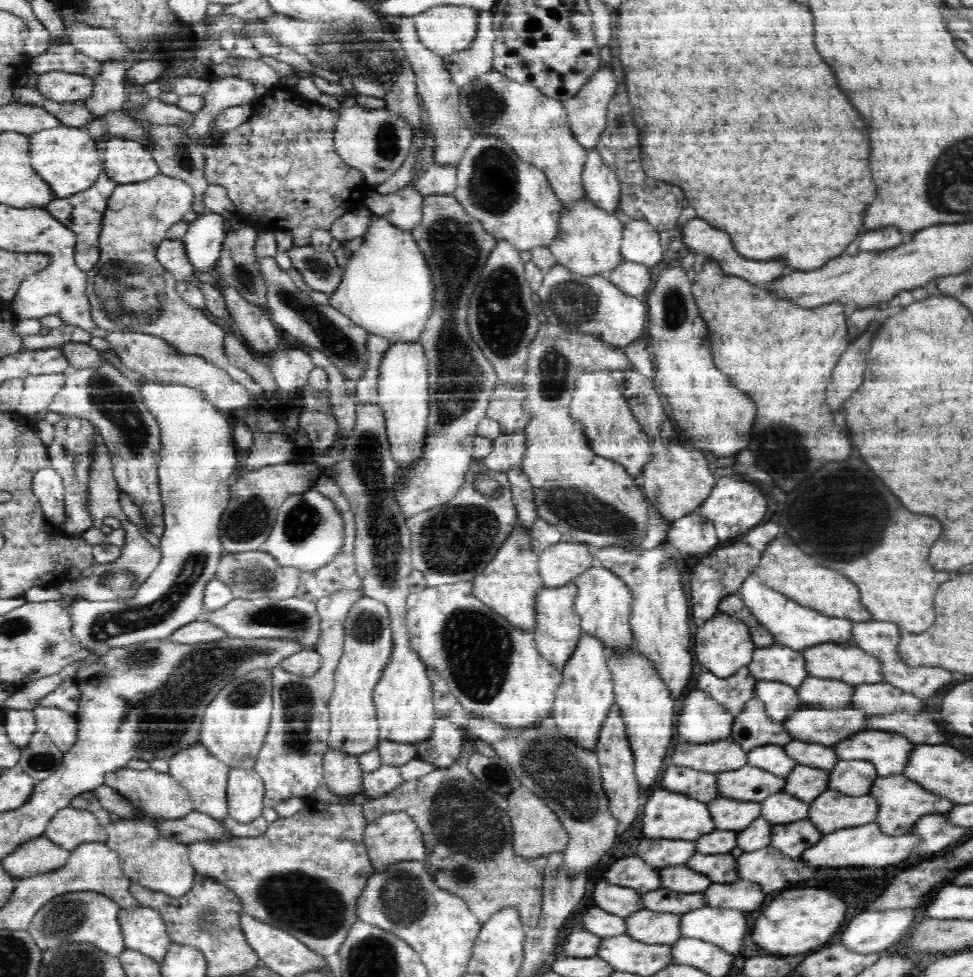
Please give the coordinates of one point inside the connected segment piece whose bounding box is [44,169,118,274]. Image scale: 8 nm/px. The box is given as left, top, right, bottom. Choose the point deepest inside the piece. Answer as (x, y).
(82, 213)

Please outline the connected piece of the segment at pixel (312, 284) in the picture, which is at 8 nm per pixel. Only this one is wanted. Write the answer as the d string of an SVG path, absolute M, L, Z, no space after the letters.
M294 244L289 250L289 257L310 289L330 295L339 288L344 269L336 263L332 251L316 251L310 244Z

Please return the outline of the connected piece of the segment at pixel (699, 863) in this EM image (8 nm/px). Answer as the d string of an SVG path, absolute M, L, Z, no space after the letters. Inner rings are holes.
M730 852L722 854L696 853L690 860L688 866L696 872L710 877L713 883L730 883L738 880L738 867L736 860Z

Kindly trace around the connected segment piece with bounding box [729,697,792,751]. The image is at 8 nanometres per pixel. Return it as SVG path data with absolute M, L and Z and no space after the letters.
M758 697L748 701L742 712L735 716L729 738L740 743L740 746L747 751L767 744L784 746L792 741L792 735L784 727L784 723L768 717L764 702Z

